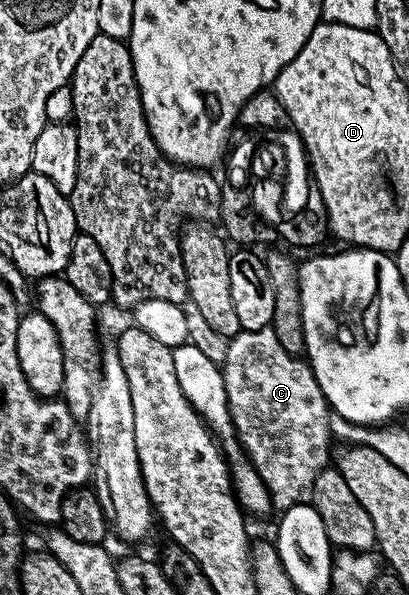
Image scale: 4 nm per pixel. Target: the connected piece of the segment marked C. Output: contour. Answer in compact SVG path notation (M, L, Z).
M272 326L263 330L241 331L239 335L232 337L227 358L220 367L223 382L226 383L227 406L230 408L237 440L262 479L263 486L269 491L272 507L284 510L306 503L315 486L315 478L331 460L331 409L325 401L323 390L319 390L319 382L312 368L301 356L287 354L287 350L279 346L279 338L275 338Z

